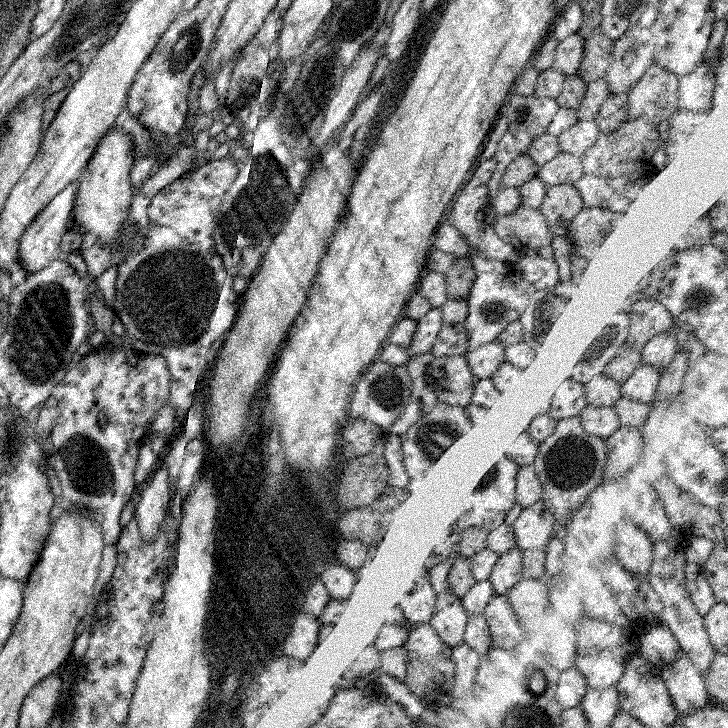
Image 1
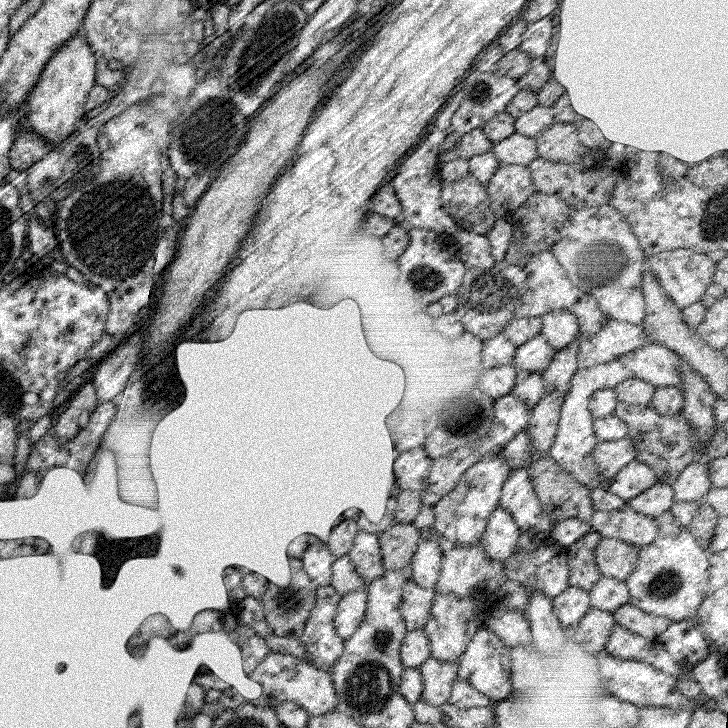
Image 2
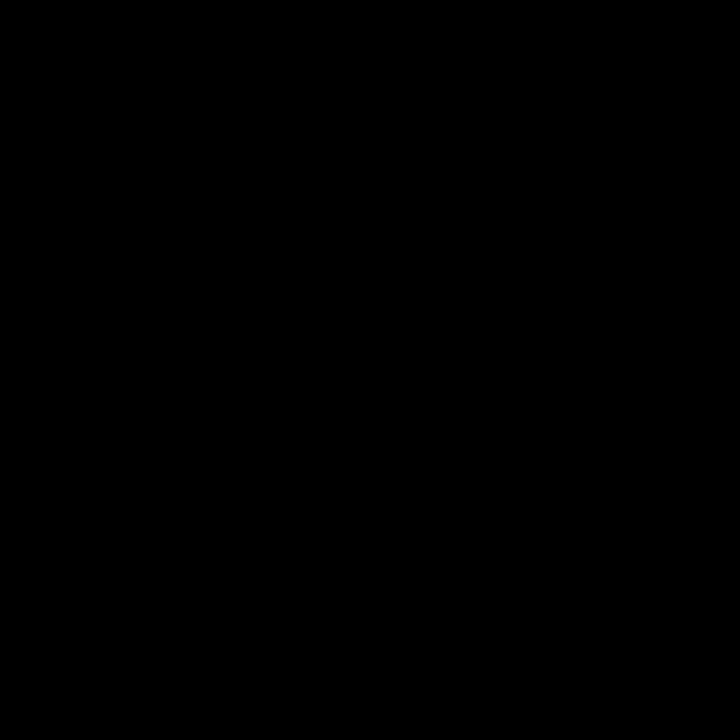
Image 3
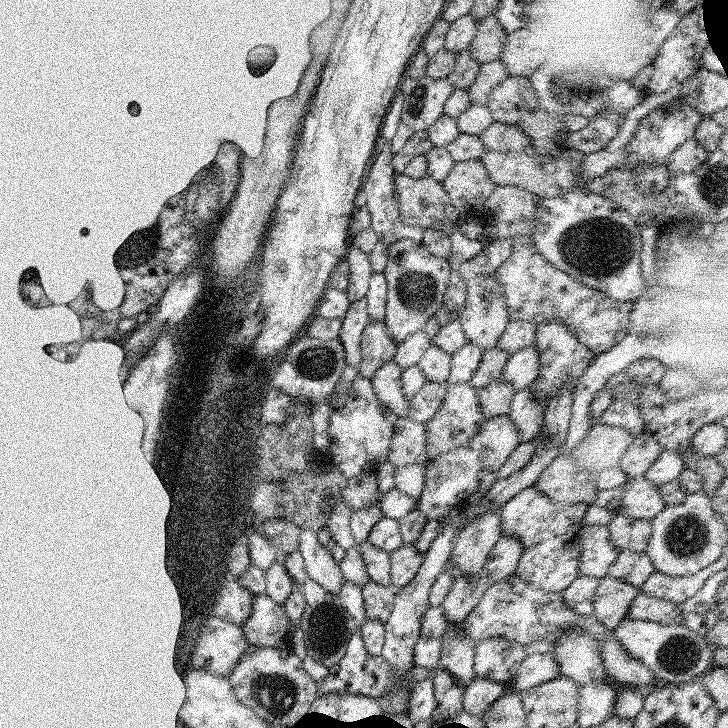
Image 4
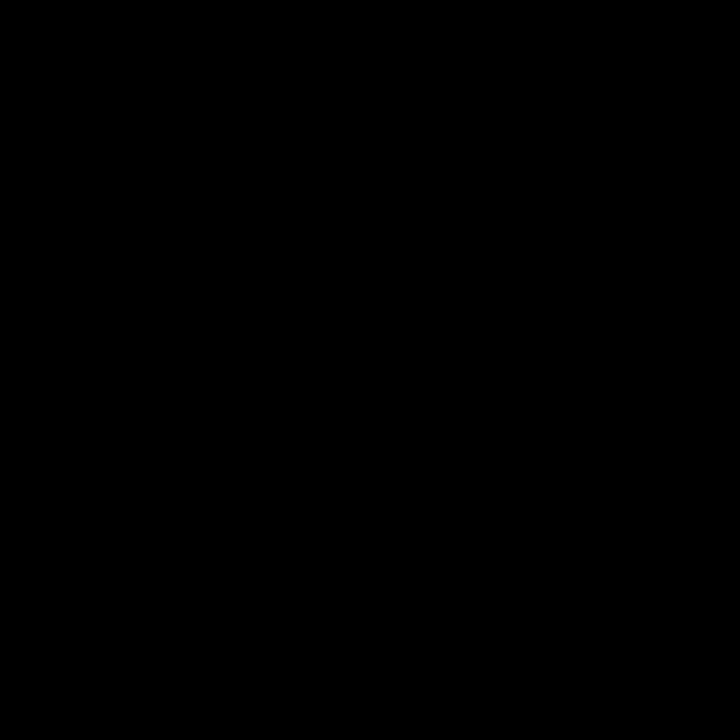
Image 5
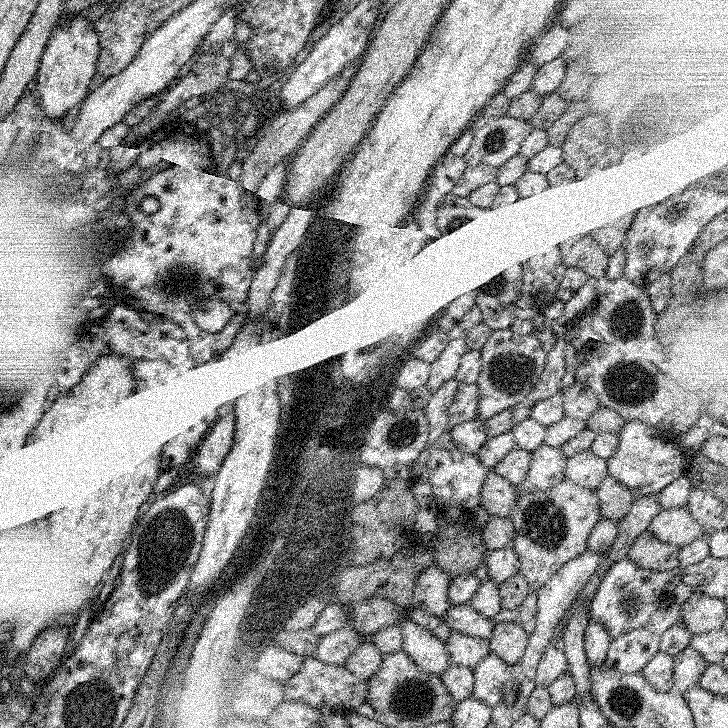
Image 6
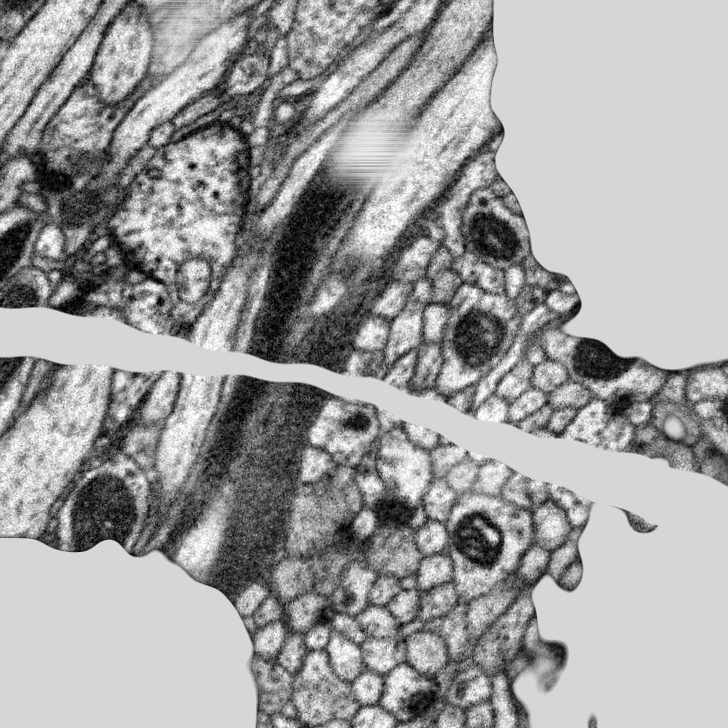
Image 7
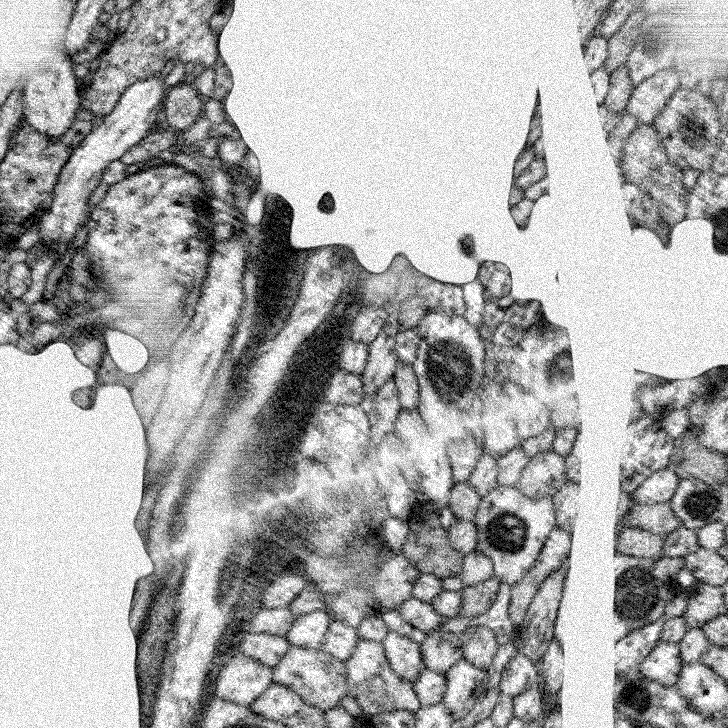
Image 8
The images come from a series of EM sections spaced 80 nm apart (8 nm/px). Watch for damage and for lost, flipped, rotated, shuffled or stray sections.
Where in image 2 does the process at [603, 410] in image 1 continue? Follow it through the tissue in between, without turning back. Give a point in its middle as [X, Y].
[497, 383]

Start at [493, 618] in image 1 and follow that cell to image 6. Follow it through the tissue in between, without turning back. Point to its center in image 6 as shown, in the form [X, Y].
[464, 620]

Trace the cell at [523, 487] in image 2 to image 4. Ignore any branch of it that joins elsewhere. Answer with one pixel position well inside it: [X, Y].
[526, 515]

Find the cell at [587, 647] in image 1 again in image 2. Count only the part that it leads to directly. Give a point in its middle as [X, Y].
[454, 620]

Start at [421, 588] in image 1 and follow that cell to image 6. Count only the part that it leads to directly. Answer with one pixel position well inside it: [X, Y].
[428, 652]

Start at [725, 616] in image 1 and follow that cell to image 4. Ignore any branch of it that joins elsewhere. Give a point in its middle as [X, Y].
[580, 593]

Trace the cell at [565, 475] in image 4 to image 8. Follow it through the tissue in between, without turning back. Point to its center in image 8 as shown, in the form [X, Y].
[634, 541]

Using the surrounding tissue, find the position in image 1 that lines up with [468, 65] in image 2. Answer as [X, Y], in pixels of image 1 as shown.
[503, 92]

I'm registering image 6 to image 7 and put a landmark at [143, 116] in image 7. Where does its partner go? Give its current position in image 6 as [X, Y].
[92, 119]

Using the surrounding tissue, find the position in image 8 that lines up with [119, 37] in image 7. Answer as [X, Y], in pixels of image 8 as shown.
[45, 92]

